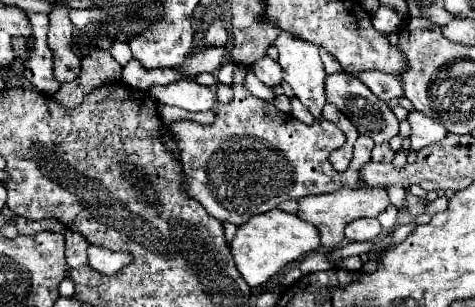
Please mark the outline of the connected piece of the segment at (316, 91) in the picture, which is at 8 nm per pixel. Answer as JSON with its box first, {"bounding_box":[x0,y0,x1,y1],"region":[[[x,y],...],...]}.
{"bounding_box":[275,32,327,118],"region":[[[281,32],[275,46],[279,50],[279,64],[283,68],[283,80],[293,88],[295,98],[299,98],[315,118],[321,116],[321,110],[327,102],[327,98],[325,98],[325,78],[327,78],[327,74],[323,70],[321,58],[319,58],[319,48],[311,42],[303,42],[303,40],[291,36],[289,32]]]}

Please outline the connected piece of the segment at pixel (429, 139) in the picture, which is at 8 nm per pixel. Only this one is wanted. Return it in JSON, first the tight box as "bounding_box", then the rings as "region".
{"bounding_box":[407,110,447,152],"region":[[[417,110],[409,112],[407,120],[411,124],[411,146],[409,146],[409,152],[419,152],[421,148],[431,146],[433,142],[439,142],[441,138],[447,136],[445,126],[441,126],[433,118],[427,118],[425,114],[421,114]]]}

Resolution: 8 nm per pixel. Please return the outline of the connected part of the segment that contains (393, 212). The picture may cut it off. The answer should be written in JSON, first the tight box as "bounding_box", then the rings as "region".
{"bounding_box":[377,206,397,228],"region":[[[389,206],[385,212],[381,212],[379,216],[377,216],[377,220],[379,220],[379,224],[383,226],[383,228],[395,228],[395,224],[397,224],[397,208],[395,206]]]}

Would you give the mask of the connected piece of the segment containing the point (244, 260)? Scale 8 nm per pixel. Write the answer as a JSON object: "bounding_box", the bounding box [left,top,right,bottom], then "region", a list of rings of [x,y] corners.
{"bounding_box":[229,210,319,288],"region":[[[271,210],[269,214],[255,214],[253,218],[249,218],[249,222],[245,222],[245,226],[239,226],[235,238],[229,244],[235,266],[251,288],[265,284],[285,264],[299,260],[301,254],[313,252],[317,248],[319,248],[317,228],[297,218],[295,214],[287,214],[281,210]]]}

